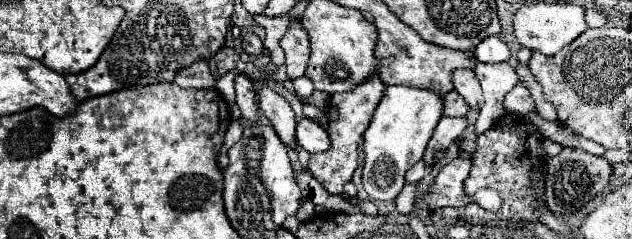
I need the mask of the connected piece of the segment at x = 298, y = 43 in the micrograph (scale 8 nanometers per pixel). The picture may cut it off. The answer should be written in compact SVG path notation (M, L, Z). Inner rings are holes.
M291 20L285 36L281 38L281 48L287 56L287 74L291 80L301 78L305 74L309 56L311 56L311 48L309 48L309 34L307 30L301 26L301 20Z

